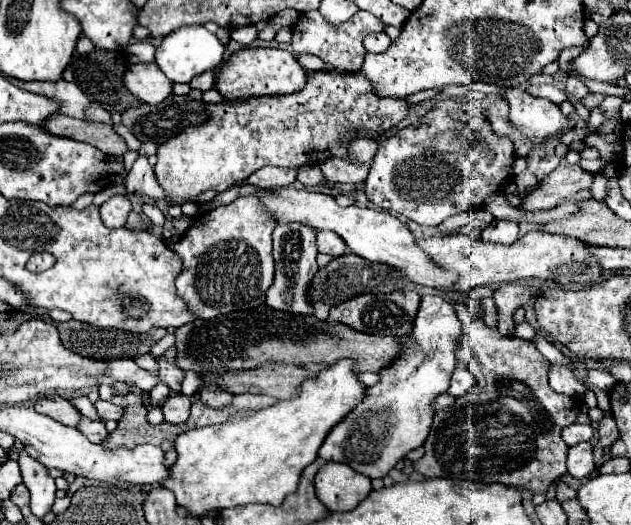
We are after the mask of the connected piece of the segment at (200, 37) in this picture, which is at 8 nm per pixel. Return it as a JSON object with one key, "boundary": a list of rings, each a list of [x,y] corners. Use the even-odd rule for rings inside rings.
{"boundary":[[[203,25],[181,27],[167,35],[155,53],[155,65],[165,73],[171,83],[189,83],[195,75],[215,69],[223,59],[225,45],[217,39],[217,35],[209,33]]]}

